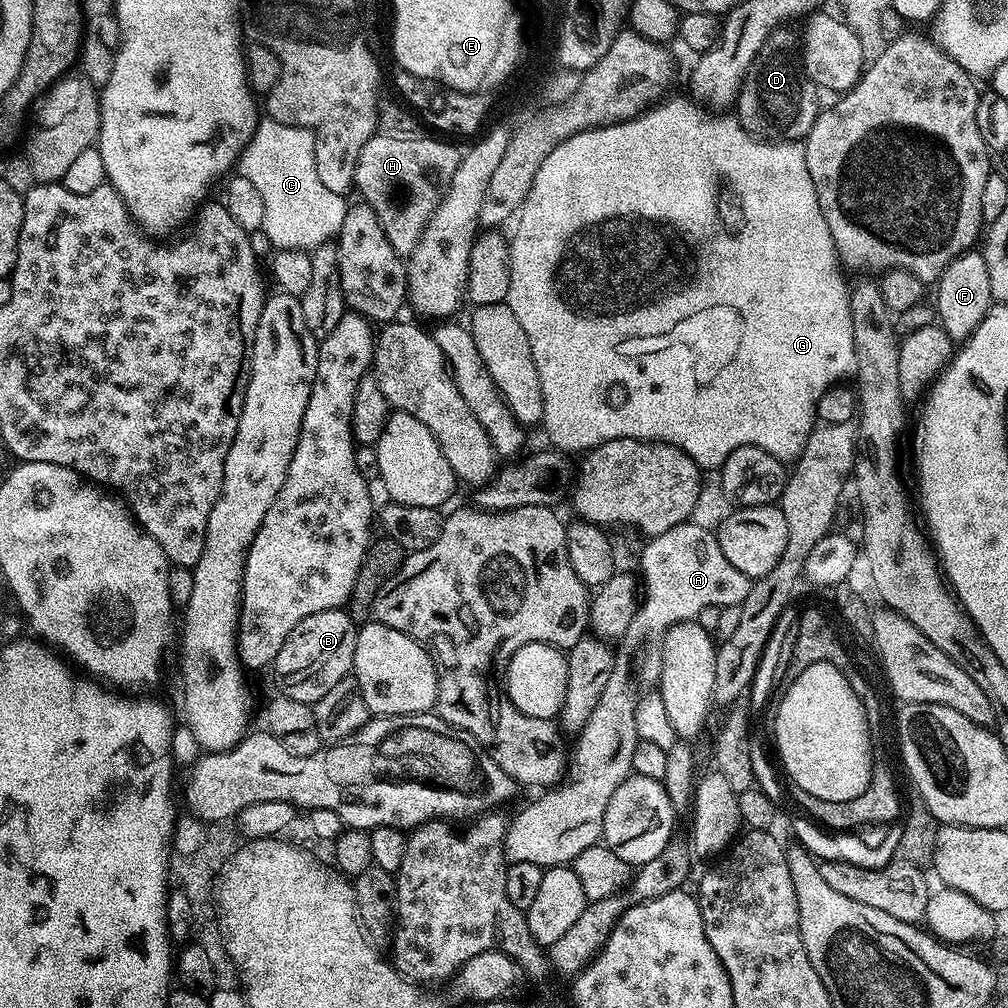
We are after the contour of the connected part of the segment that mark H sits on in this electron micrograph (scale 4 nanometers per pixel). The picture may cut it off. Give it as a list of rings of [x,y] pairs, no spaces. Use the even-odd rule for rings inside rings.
[[[377,134],[370,137],[366,146],[362,146],[362,154],[358,154],[355,191],[360,191],[359,199],[378,214],[378,222],[382,222],[382,230],[386,230],[390,246],[405,258],[412,255],[433,214],[443,202],[462,155],[461,149],[444,141],[447,139],[436,139],[440,140],[425,138],[406,142]]]

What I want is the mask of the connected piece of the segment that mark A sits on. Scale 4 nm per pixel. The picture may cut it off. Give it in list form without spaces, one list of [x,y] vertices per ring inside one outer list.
[[[685,522],[674,526],[670,530],[666,530],[666,534],[658,534],[651,537],[647,541],[648,544],[640,552],[640,572],[638,571],[639,579],[642,581],[642,599],[639,601],[634,618],[630,622],[630,626],[626,630],[626,634],[620,637],[618,643],[614,648],[614,655],[612,657],[612,673],[610,674],[610,682],[606,682],[606,690],[602,690],[602,698],[598,698],[598,706],[594,706],[594,714],[590,714],[590,722],[586,722],[586,726],[578,734],[580,740],[576,744],[576,749],[571,749],[570,763],[566,768],[566,779],[563,782],[557,783],[555,786],[549,787],[545,796],[537,798],[533,804],[528,804],[520,813],[517,814],[513,820],[512,825],[507,825],[506,833],[504,836],[504,850],[507,859],[513,864],[518,862],[534,862],[539,868],[550,869],[557,866],[571,865],[578,858],[578,854],[582,854],[582,850],[586,850],[590,846],[601,843],[603,837],[603,819],[606,813],[606,806],[610,803],[610,798],[613,797],[615,790],[618,786],[623,784],[632,772],[632,759],[634,758],[634,750],[638,743],[638,737],[636,735],[636,715],[638,714],[638,708],[640,701],[646,696],[649,691],[648,687],[655,685],[660,679],[662,674],[662,650],[664,649],[664,643],[666,642],[666,634],[676,624],[681,624],[687,620],[695,620],[698,613],[702,611],[706,606],[714,606],[719,604],[725,606],[728,604],[741,604],[746,598],[746,594],[752,588],[753,581],[748,579],[746,574],[742,574],[738,570],[734,570],[734,566],[730,566],[730,562],[726,562],[726,554],[722,554],[722,546],[718,546],[718,538],[715,531],[710,529],[702,529],[700,526],[696,526],[691,522]]]

